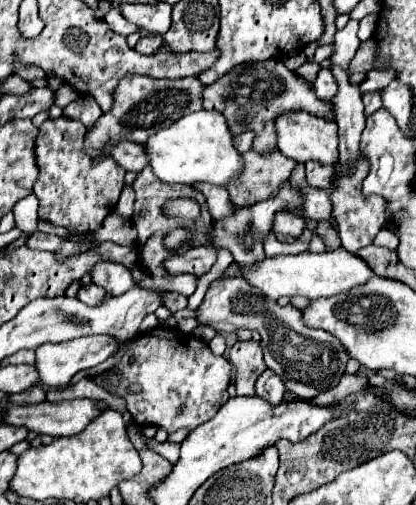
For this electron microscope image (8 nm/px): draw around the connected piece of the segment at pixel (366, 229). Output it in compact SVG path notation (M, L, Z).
M361 157L361 159L363 161L357 163L353 173L347 173L347 177L343 175L341 181L337 185L333 185L331 191L329 191L331 201L333 201L333 215L335 215L337 225L339 225L341 243L343 243L343 249L347 249L349 253L357 253L359 249L371 245L373 237L385 225L385 199L379 197L379 195L371 195L371 197L361 195L361 181L369 171L367 159L365 157Z

